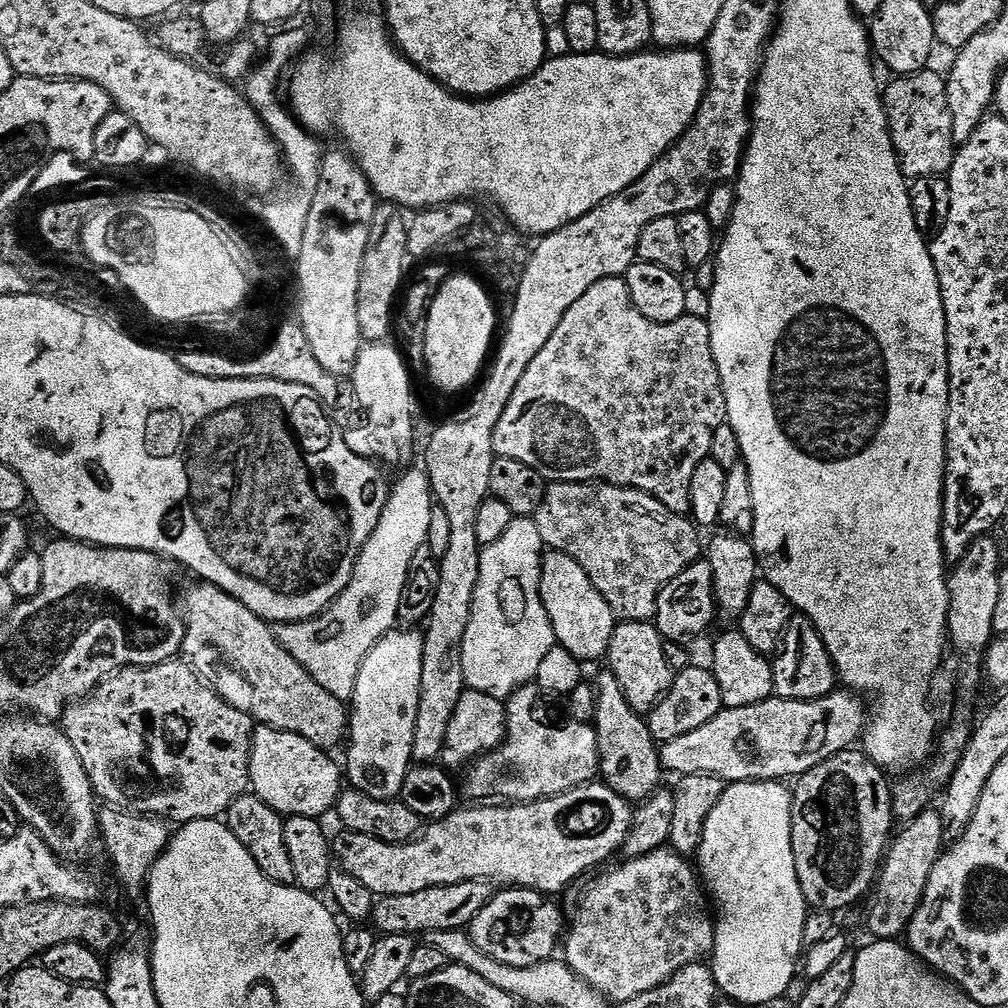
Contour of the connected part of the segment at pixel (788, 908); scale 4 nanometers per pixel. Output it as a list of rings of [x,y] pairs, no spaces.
[[[775,780],[729,783],[722,798],[718,798],[718,806],[706,818],[698,849],[699,875],[718,909],[714,916],[716,945],[710,953],[710,967],[717,989],[744,1004],[768,1004],[780,995],[783,997],[797,979],[798,965],[806,948],[804,927],[810,905],[800,885],[792,849],[794,796],[784,786]]]

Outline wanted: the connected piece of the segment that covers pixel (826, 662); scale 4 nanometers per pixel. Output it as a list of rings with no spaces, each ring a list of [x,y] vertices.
[[[800,614],[789,623],[782,647],[772,660],[772,687],[781,700],[821,700],[837,691],[838,673],[816,625]]]

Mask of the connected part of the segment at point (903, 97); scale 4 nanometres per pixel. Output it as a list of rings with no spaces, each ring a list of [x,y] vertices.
[[[933,70],[896,76],[893,84],[883,89],[884,109],[888,115],[888,133],[900,163],[900,170],[909,181],[923,176],[947,177],[958,147],[954,138],[954,122],[948,101],[945,77]]]

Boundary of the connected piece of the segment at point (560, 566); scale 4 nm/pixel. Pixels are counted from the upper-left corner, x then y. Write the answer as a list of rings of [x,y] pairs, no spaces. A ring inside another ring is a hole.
[[[545,551],[540,593],[546,606],[546,614],[554,626],[557,645],[570,650],[570,654],[574,654],[582,662],[603,661],[608,655],[610,640],[614,638],[618,614],[610,606],[610,602],[602,598],[584,567],[570,554]]]

